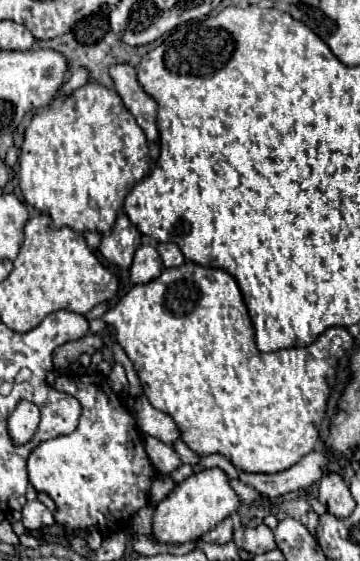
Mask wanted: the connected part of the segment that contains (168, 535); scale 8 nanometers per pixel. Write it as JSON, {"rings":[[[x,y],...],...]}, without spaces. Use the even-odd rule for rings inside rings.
{"rings":[[[208,468],[182,480],[158,506],[152,518],[152,534],[164,544],[184,544],[198,540],[212,526],[222,522],[226,516],[234,514],[240,506],[236,492],[230,486],[230,478],[222,468]]]}

